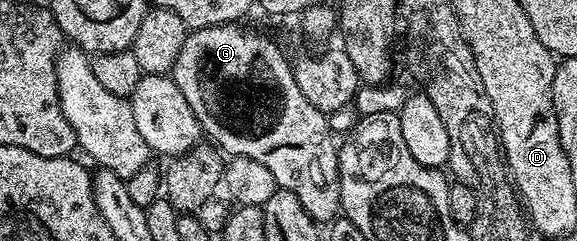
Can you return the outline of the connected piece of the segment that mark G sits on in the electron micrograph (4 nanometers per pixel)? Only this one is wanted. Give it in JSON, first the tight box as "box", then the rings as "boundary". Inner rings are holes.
{"box":[173,22,342,222],"boundary":[[[235,22],[193,29],[187,35],[184,46],[180,46],[180,54],[176,54],[173,80],[199,120],[203,133],[223,153],[253,158],[255,162],[268,166],[278,187],[296,194],[296,198],[300,198],[300,206],[308,210],[314,221],[329,222],[339,215],[342,203],[338,177],[339,145],[336,140],[334,144],[336,136],[330,129],[327,113],[316,110],[316,106],[304,98],[291,61],[286,61],[277,42],[269,40],[262,32],[253,32],[242,26]]]}

